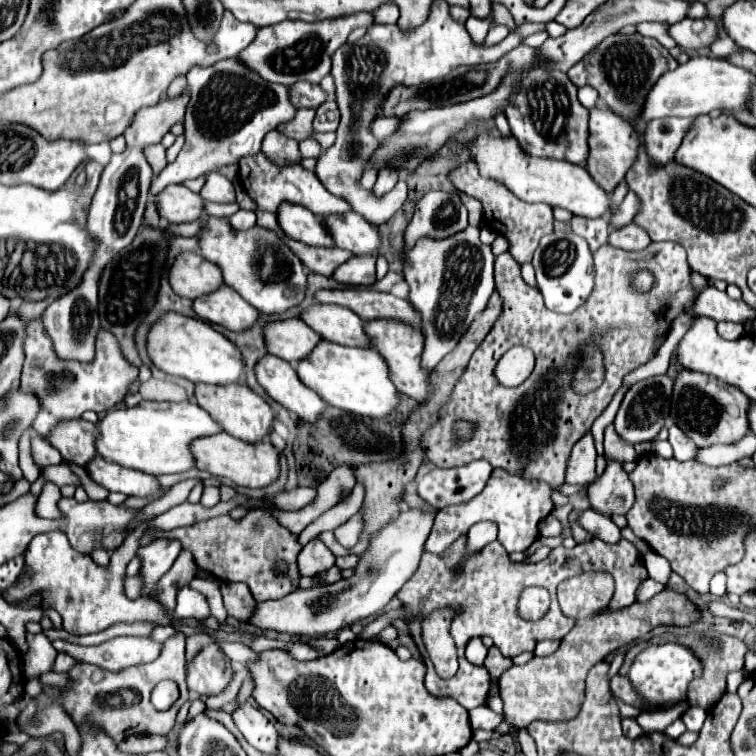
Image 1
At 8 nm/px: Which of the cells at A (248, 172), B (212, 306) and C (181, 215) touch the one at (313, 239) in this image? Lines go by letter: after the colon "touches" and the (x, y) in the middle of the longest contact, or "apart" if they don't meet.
A: touches (301, 206)
B: apart
C: apart

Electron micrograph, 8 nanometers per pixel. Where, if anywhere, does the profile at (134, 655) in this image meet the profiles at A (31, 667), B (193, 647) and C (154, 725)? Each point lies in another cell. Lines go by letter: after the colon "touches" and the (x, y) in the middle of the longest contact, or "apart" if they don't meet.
A: touches (54, 647)
B: apart
C: touches (124, 668)

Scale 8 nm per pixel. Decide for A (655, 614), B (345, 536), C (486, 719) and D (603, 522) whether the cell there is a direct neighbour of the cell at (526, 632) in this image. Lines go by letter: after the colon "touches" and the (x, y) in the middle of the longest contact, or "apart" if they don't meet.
A: touches (610, 602)
B: apart
C: touches (477, 706)
D: touches (607, 542)

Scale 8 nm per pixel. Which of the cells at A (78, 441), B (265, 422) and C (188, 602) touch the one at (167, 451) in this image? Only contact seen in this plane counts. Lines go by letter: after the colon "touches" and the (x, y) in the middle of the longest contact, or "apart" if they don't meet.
A: touches (97, 440)
B: touches (211, 416)
C: apart

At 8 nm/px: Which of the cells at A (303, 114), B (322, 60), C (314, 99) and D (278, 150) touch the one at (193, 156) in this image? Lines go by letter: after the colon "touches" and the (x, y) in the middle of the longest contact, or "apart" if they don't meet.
A: touches (286, 119)
B: touches (260, 74)
C: touches (288, 98)
D: touches (263, 139)

